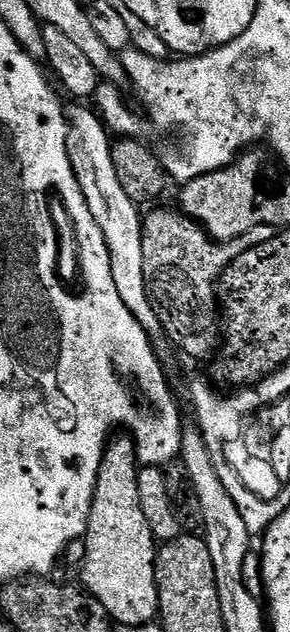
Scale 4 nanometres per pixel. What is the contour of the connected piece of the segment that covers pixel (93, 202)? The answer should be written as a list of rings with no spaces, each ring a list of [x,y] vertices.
[[[75,103],[66,110],[67,114],[67,154],[72,164],[77,183],[80,184],[85,202],[89,205],[94,222],[101,227],[105,244],[109,249],[110,266],[113,271],[114,286],[121,297],[121,303],[132,313],[137,323],[148,333],[148,339],[156,350],[168,348],[167,332],[161,327],[161,319],[157,319],[157,311],[153,311],[151,300],[147,294],[145,283],[145,251],[143,250],[143,217],[140,206],[135,204],[129,195],[125,195],[125,187],[121,187],[121,179],[117,179],[117,167],[113,167],[112,134],[109,132],[100,114],[94,108],[86,109],[86,104]]]

